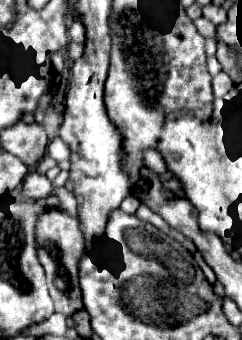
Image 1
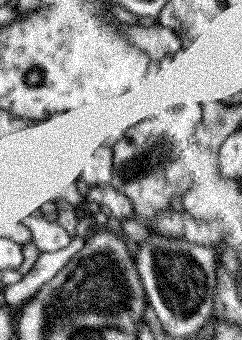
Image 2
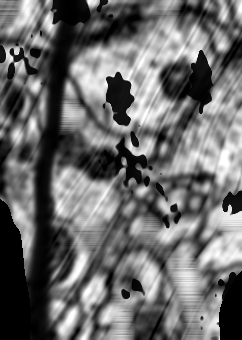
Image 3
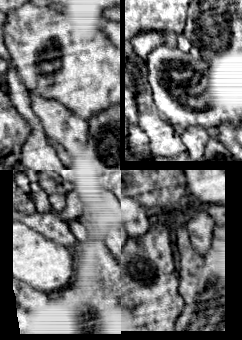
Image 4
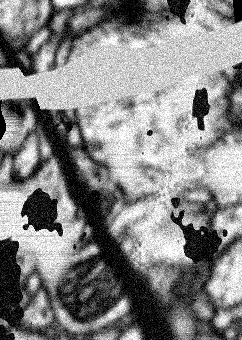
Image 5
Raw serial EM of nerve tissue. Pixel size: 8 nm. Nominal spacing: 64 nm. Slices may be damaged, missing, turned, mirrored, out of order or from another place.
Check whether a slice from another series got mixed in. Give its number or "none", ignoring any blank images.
1

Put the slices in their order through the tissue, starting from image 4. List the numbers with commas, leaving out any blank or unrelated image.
4, 3, 5, 2

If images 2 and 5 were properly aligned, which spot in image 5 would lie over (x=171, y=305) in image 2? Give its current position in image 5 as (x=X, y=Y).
(x=115, y=295)

